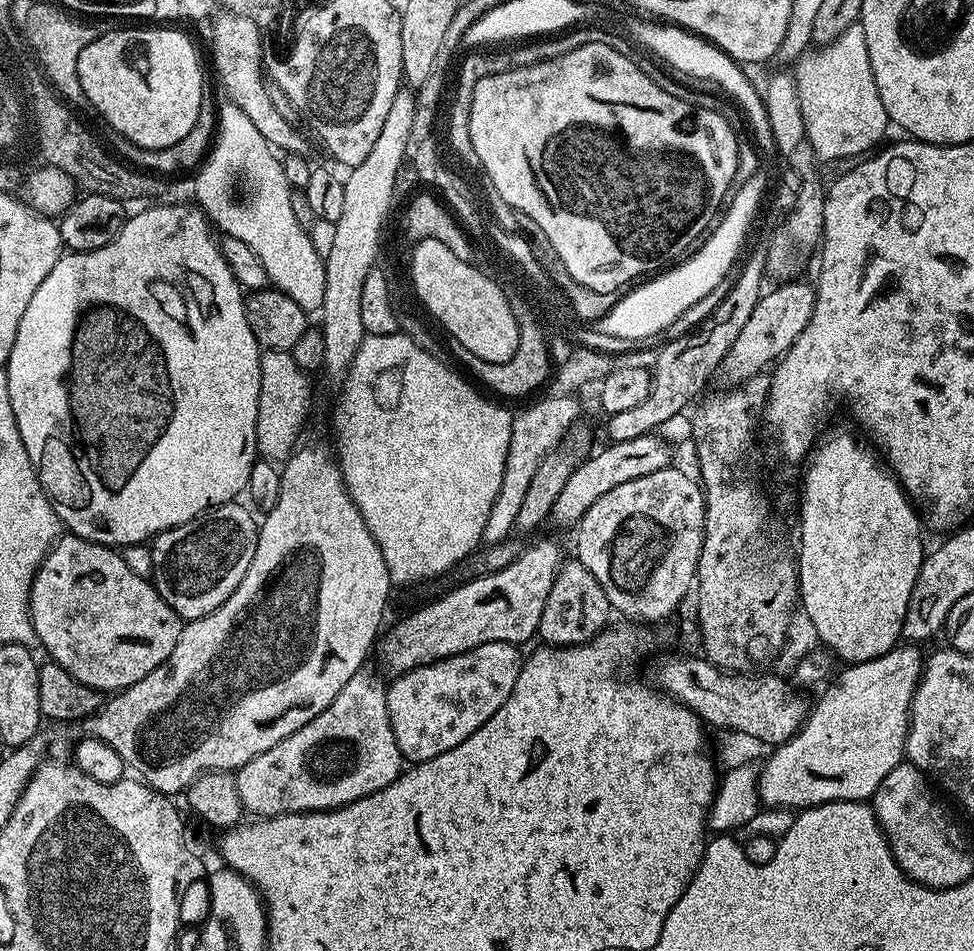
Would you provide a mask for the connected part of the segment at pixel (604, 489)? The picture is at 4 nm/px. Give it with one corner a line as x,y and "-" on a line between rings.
658,434
630,438
630,442
608,442
601,452
593,451
588,459
583,460
576,469
566,478
566,486
562,494
558,494
558,502
550,517
551,523
556,523
560,528
571,529
580,523
582,514
607,494
614,490
614,486
622,486
622,482
630,482
634,478
646,478
646,474
654,474
654,470
662,470
673,463
673,445
665,442

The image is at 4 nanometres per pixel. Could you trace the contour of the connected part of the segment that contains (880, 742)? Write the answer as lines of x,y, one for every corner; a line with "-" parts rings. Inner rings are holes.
897,646
865,664
844,666
840,677
838,672
831,681
832,688
825,687
820,701
811,705
804,725
786,743
775,745
769,751
772,753
764,769
759,769
760,799
767,807
803,810
813,804
828,804
831,800
871,801
878,786
882,786
882,778
897,768
906,756
904,743
908,737
908,714
922,671
922,655
916,648
919,647

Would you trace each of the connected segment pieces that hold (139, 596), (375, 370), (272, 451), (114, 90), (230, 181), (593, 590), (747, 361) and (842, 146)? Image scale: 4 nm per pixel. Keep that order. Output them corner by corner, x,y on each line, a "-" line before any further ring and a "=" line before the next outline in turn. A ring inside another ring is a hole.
71,534
61,535
36,571
36,577
30,590
30,618
34,622
34,630
40,639
40,648
52,655
49,656
51,663
62,666
70,674
74,674
74,678
78,678
78,682
96,688
102,694
123,692
124,689
134,686
134,682
142,682
142,678
146,678
146,674
150,674
150,670
165,664
170,658
174,646
178,646
182,627
180,616
160,597
156,585
152,583
151,579
134,574
134,570
130,570
130,566
126,566
123,555
117,549
108,548
104,544
95,544
=
397,332
392,336
365,335
358,354
348,370
348,375
342,382
342,394
336,406
334,430
337,445
335,444
335,447
338,449
340,473
344,475
344,485
348,487
348,493
352,495
352,500
358,506
366,526
374,534
386,558
386,566
392,575
393,585
396,586
418,584
422,580
430,579
431,576
440,576
443,572
450,571
455,564
462,563
468,555
471,557
481,547
486,530
486,518
490,518
490,506
493,505
498,490
501,489
513,413
488,400
490,398
487,395
482,396
470,383
458,373
452,372
444,363
443,359
419,349
403,332
=
265,351
260,357
260,365
262,386
258,398
256,450
263,459
280,462
292,455
301,439
300,431
308,420
308,411
312,408
310,376
297,366
291,352
=
156,26
160,28
120,28
104,32
98,38
94,38
94,42
90,42
86,46
86,50
82,50
82,54
78,54
78,82
82,82
82,90
86,94
88,104
96,107
100,111
100,116
113,129
111,130
117,136
123,136
125,140
136,144
140,148
165,148
166,146
174,146
174,142
178,142
182,138
186,138
186,134
190,134
190,130
194,126
194,122
198,122
198,110
202,106
202,92
206,89
204,82
204,72
200,69
200,56
196,53
196,48
192,45
192,40
184,32
179,32
176,26
=
224,102
218,108
218,127
214,133
214,143
207,156
204,157
194,176
196,182
195,203
203,208
209,221
223,235
242,238
258,258
262,258
262,266
266,266
268,279
279,291
286,288
322,288
326,290
325,257
316,249
311,240
309,229
302,226
296,228
297,219
292,220
293,207
288,208
292,189
284,191
286,174
281,157
277,155
271,144
262,136
261,131
250,122
249,115
231,102
-
240,184
248,187
249,200
239,200
=
565,559
554,578
554,586
550,586
550,598
546,598
546,606
542,610
539,639
544,639
541,641
545,645
557,648
585,644
609,627
608,612
610,605
602,586
598,586
598,578
594,578
580,560
=
797,278
791,282
777,283
773,292
765,291
760,297
754,312
738,333
734,346
730,346
728,357
723,362
725,369
732,368
733,381
739,382
761,375
769,365
779,361
798,338
798,334
806,330
806,322
810,322
810,314
814,314
816,289
811,283
803,284
804,282
=
858,22
834,38
834,42
805,52
795,61
794,75
806,134
817,161
851,161
871,153
881,143
879,140
890,128
890,121
886,106
882,106
882,98
878,98
878,86
874,86
874,70
870,70
870,54
866,51
866,34
862,34

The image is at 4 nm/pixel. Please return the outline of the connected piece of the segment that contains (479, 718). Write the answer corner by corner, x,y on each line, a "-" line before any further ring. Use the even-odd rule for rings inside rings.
486,642
474,650
466,650
462,654
454,654
450,658
442,658
433,664
415,668
395,677
387,685
388,709
390,710
390,726
394,730
394,738
398,742
398,750
405,761
421,764
430,758
438,758
438,754
446,754
446,750
454,750
458,742
466,742
478,726
482,726
510,698
514,690
514,682
518,682
518,674
522,663
521,649
515,644
506,642

